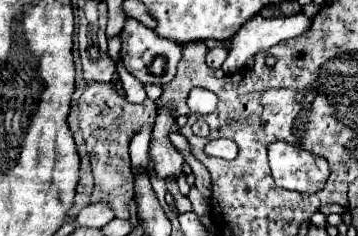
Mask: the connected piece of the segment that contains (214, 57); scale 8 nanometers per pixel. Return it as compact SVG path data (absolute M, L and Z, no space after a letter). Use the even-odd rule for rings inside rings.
M214 47L214 49L210 49L208 55L206 55L206 63L208 63L208 67L218 69L218 67L224 63L224 57L226 57L226 55L228 55L228 53L226 53L224 47Z

